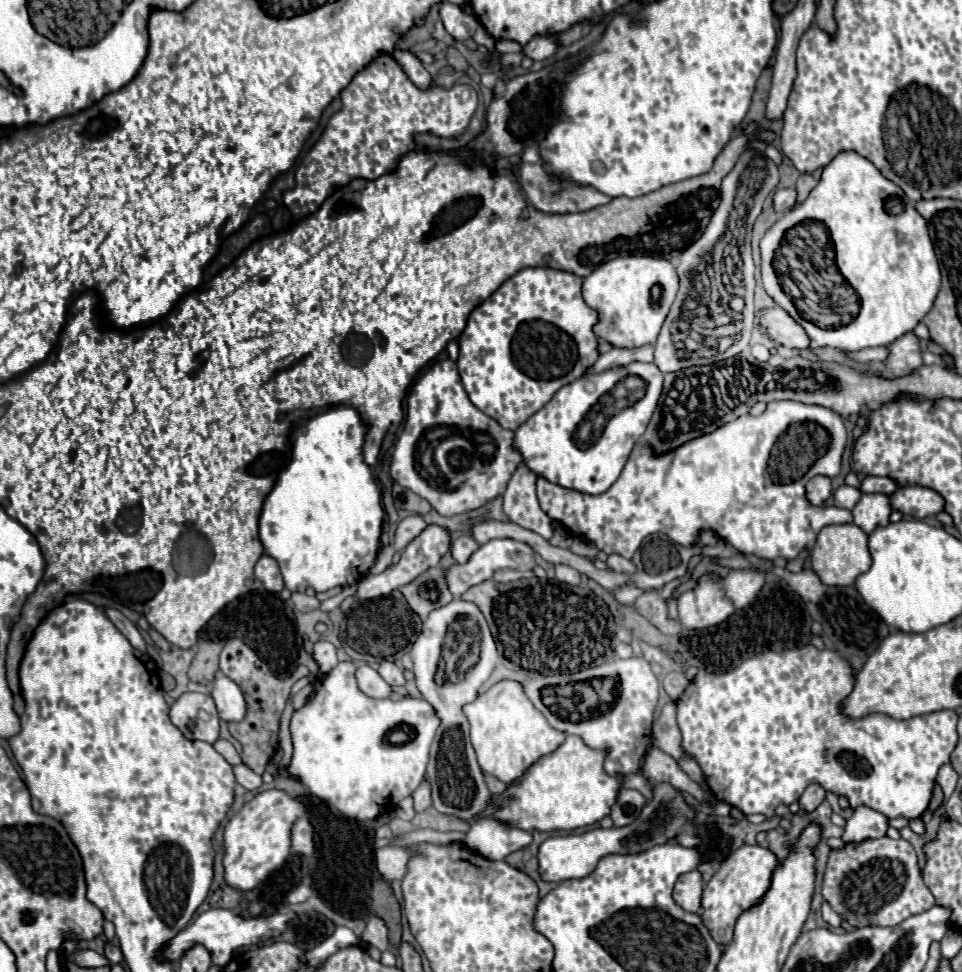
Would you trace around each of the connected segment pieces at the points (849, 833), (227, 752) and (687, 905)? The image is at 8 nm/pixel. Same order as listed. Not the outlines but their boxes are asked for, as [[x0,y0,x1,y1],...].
[[842,807,888,843],[214,739,240,765],[674,871,704,913]]

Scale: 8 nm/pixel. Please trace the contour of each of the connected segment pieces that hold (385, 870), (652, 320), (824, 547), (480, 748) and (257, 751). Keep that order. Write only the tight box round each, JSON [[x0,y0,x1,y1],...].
[[374,847,410,881],[582,255,676,349],[812,523,872,585],[464,679,566,785],[220,639,308,775]]

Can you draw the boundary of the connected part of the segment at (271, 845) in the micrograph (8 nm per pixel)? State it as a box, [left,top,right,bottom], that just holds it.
[224,789,308,891]

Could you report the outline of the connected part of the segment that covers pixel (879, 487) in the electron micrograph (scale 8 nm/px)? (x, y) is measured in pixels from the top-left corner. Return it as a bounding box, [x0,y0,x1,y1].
[860,477,898,495]

